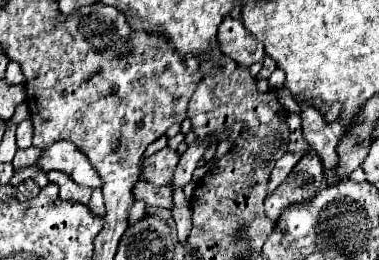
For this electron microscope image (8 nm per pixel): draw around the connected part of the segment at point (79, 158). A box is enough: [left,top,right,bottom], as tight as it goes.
[36,141,102,189]

